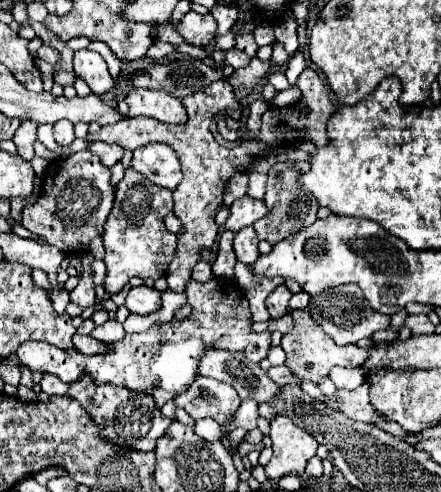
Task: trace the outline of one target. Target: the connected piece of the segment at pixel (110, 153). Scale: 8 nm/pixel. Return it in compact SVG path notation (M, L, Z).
M94 141L94 143L88 143L88 149L100 157L100 161L106 165L106 167L112 167L116 161L122 159L122 153L124 149L120 149L118 145L110 145L110 143L104 143L104 141Z

